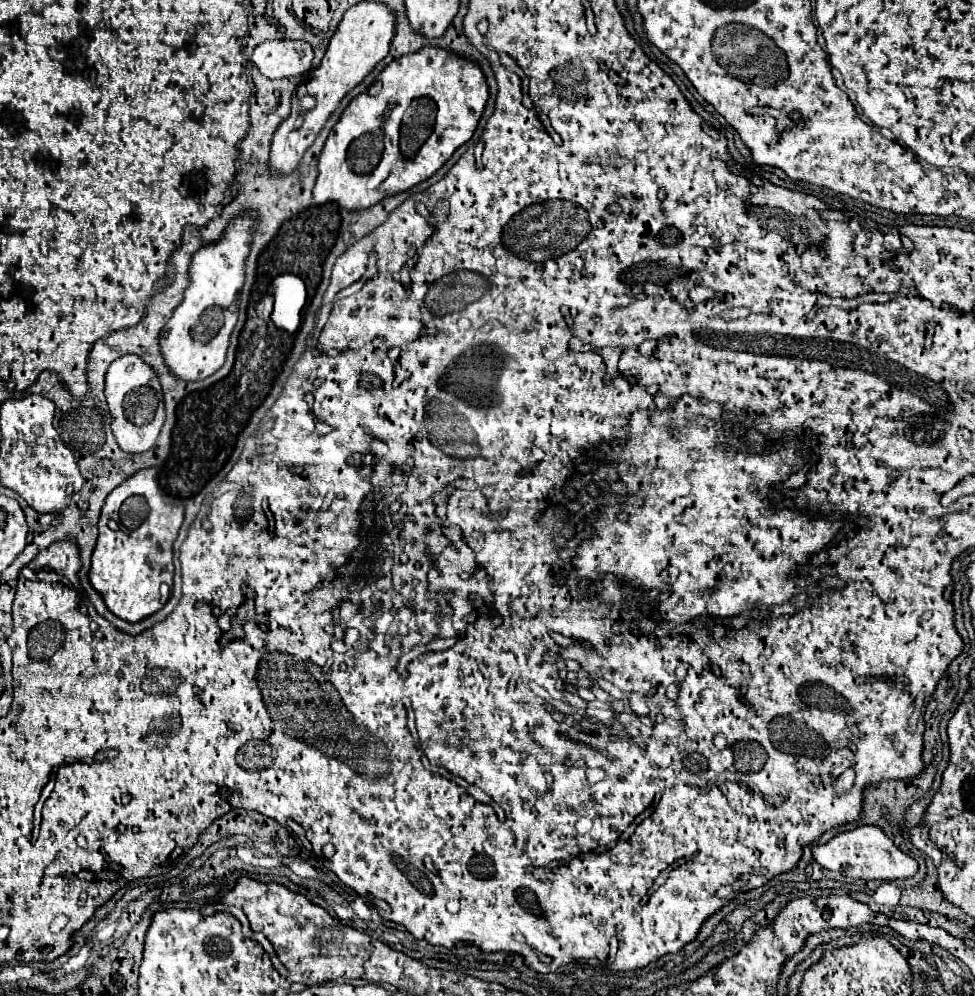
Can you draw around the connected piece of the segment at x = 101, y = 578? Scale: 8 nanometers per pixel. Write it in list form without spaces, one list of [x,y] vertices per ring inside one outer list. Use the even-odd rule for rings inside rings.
[[[142,469],[142,473],[134,473],[134,477],[128,477],[106,497],[102,515],[100,515],[100,535],[96,549],[92,553],[92,569],[90,569],[90,583],[94,589],[104,597],[106,607],[120,619],[136,623],[152,613],[156,613],[160,603],[160,585],[172,583],[174,579],[174,563],[172,563],[172,543],[178,537],[178,529],[184,521],[184,507],[186,501],[170,501],[170,497],[164,495],[160,483],[158,483],[158,469]],[[132,495],[144,495],[150,505],[150,515],[138,529],[126,529],[118,525],[122,531],[116,535],[110,535],[110,519],[120,521],[118,509],[124,499]]]

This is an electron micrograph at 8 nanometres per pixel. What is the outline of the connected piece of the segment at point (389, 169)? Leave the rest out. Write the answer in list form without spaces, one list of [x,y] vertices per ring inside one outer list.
[[[424,47],[418,53],[410,53],[392,61],[378,79],[382,91],[374,97],[370,93],[358,95],[344,109],[340,121],[334,125],[332,133],[326,139],[326,145],[318,159],[318,179],[312,191],[316,205],[336,203],[346,211],[370,209],[384,197],[404,193],[414,185],[426,181],[452,157],[452,153],[460,145],[464,145],[472,137],[488,99],[488,85],[480,67],[464,57],[436,47]]]

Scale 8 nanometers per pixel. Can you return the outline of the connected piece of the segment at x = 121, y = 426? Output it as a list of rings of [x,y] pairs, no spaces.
[[[122,355],[112,361],[106,373],[106,401],[112,417],[112,433],[126,453],[142,453],[154,447],[156,437],[164,425],[164,395],[158,375],[144,365],[138,355]]]

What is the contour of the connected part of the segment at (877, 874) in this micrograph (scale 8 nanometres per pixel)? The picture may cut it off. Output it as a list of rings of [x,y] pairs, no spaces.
[[[860,825],[856,829],[838,833],[828,843],[814,845],[812,855],[822,867],[854,879],[906,879],[918,871],[918,863],[904,855],[876,825]]]

